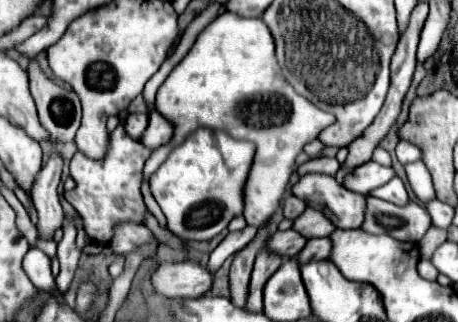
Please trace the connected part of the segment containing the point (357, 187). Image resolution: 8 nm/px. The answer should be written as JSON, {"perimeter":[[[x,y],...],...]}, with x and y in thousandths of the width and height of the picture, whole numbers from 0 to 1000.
{"perimeter":[[[806,500],[788,519],[779,519],[775,531],[766,531],[749,575],[762,587],[762,593],[775,593],[775,599],[793,599],[793,606],[806,606],[814,587],[841,575],[849,556],[862,550],[862,525],[858,519],[841,519],[841,512],[823,512],[819,500]]]}

